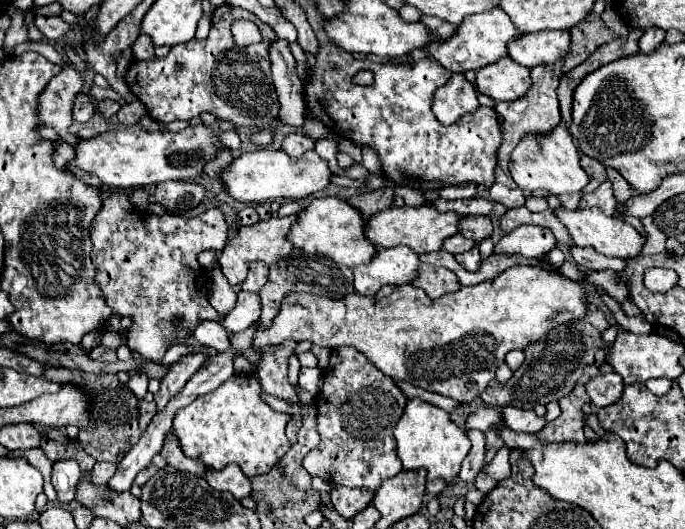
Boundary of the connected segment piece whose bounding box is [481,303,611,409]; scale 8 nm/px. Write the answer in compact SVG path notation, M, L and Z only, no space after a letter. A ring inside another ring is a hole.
M589 303L587 315L583 319L573 319L571 323L563 323L551 329L547 335L543 335L539 343L527 345L525 363L513 373L513 377L507 383L501 385L497 383L497 379L493 379L489 387L483 391L481 399L493 407L513 405L521 409L533 409L537 403L547 405L551 401L559 401L567 397L573 391L575 383L581 379L585 365L601 367L605 363L607 347L611 347L611 343L605 343L601 335L607 327L609 321L605 313L597 305Z

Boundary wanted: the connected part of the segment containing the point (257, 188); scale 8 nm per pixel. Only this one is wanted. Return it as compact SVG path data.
M259 149L253 153L243 153L221 173L221 181L227 187L229 195L245 203L251 201L265 203L277 199L299 201L303 197L309 197L325 189L331 183L331 177L333 173L327 161L323 161L315 151L307 151L299 159L293 159L285 151L275 151L275 149Z

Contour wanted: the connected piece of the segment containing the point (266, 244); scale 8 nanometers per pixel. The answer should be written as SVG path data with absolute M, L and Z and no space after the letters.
M297 213L289 215L289 217L271 217L267 221L259 221L251 227L239 227L237 235L225 245L225 249L219 257L221 269L223 269L225 277L229 279L229 283L233 287L239 287L247 277L247 263L251 263L251 261L265 261L267 265L271 265L271 263L277 263L279 259L283 259L285 255L289 255L295 249L295 245L287 239L287 233L291 231L295 221L297 221Z

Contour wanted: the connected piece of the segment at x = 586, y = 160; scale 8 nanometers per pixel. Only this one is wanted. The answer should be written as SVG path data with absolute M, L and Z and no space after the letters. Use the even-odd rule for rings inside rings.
M581 155L581 167L587 171L587 175L591 177L591 183L587 183L585 187L585 193L589 191L595 191L603 181L607 181L607 175L605 175L605 165L599 163L597 159L591 159L587 155Z

